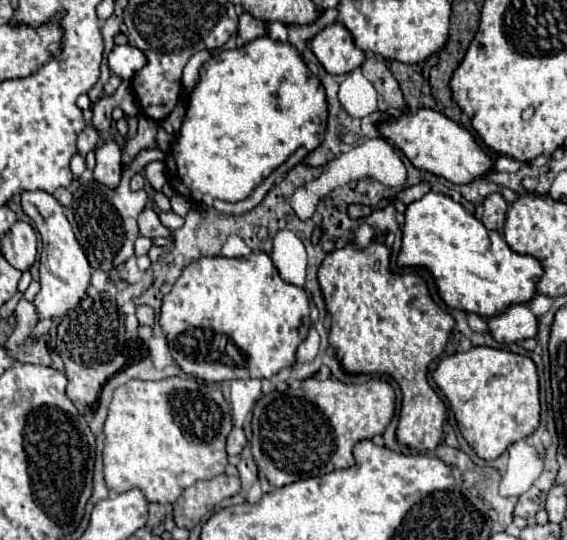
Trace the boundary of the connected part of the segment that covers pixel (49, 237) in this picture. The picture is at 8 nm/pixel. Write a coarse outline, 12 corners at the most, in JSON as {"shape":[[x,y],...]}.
{"shape":[[23,191],[22,208],[44,248],[40,320],[64,316],[86,296],[92,268],[62,204]]}

